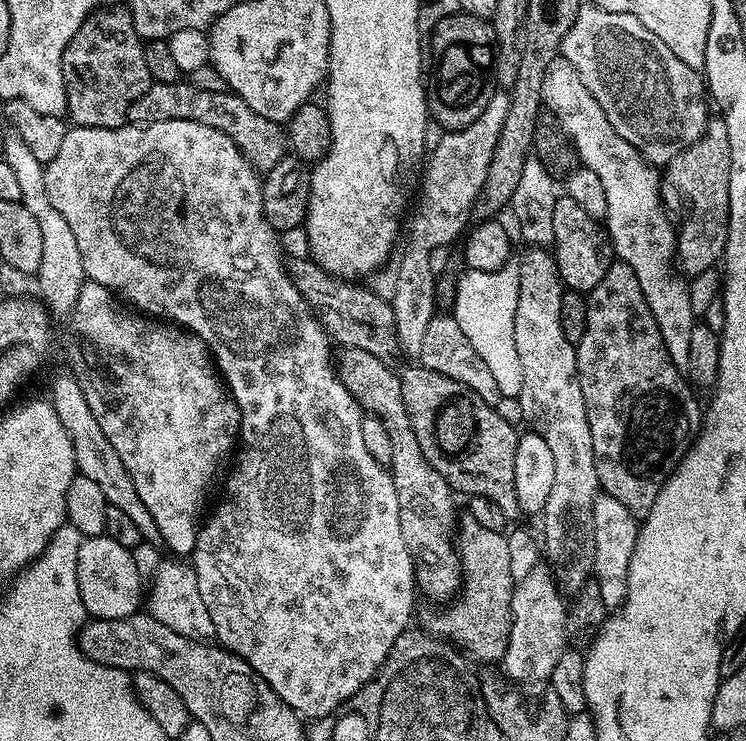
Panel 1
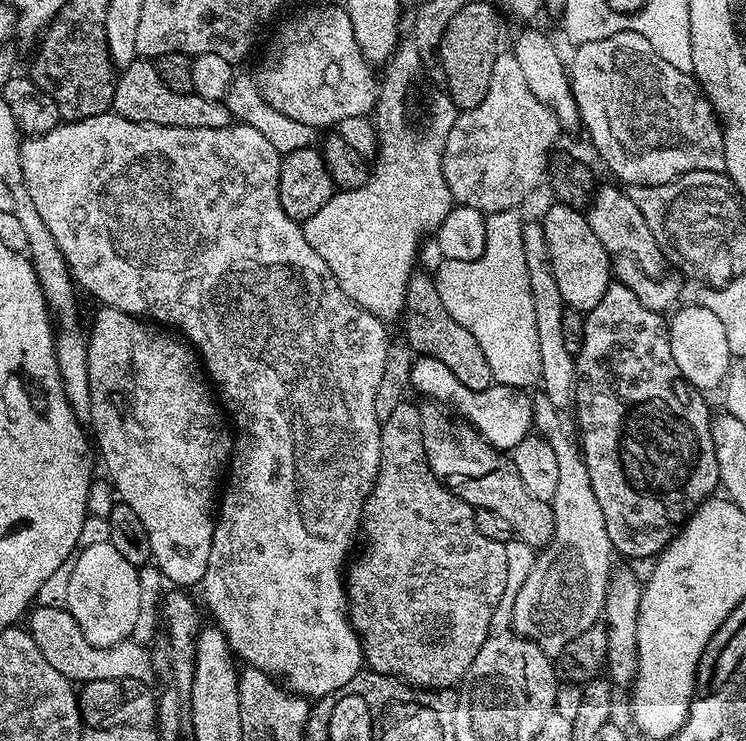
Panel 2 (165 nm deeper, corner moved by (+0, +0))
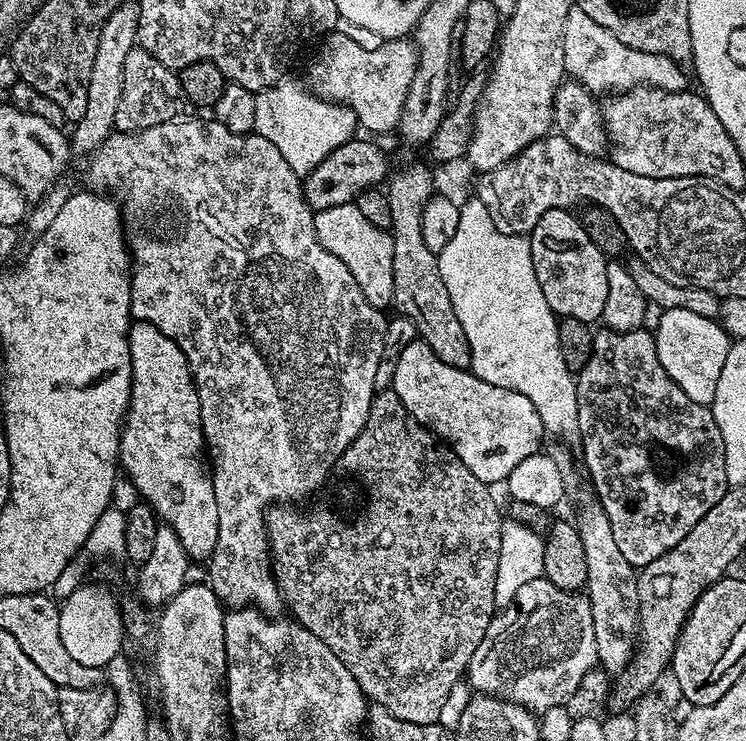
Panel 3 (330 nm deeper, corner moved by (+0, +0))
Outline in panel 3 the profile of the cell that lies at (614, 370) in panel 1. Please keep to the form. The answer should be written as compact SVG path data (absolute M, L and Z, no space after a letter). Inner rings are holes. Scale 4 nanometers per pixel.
M639 328L629 332L609 332L600 330L592 337L592 349L590 350L590 362L586 362L584 369L575 377L576 397L578 398L578 422L576 432L580 436L580 444L584 447L584 464L588 467L588 476L592 479L592 488L595 499L599 500L600 508L606 514L610 522L610 530L614 530L614 542L618 542L618 550L622 558L630 562L632 567L639 570L654 558L662 558L666 550L678 546L698 522L702 522L702 514L710 510L710 506L718 506L718 498L729 490L729 482L726 478L726 450L722 442L722 430L718 430L718 422L714 422L714 414L707 404L694 402L687 394L682 394L682 386L662 370L662 362L658 362L658 350L656 349L656 337L651 331Z

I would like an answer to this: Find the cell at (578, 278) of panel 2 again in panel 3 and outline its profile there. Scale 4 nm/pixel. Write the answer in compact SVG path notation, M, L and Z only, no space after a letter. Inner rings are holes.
M566 208L546 210L542 218L533 226L530 235L530 258L534 258L534 274L538 274L538 286L542 286L542 295L550 310L560 318L578 318L578 322L586 322L592 326L603 317L606 306L606 266L609 261L602 250L590 240L582 222L575 211Z

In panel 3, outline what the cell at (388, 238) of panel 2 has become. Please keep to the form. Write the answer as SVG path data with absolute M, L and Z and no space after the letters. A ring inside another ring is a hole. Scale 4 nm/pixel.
M355 203L330 206L330 210L315 213L314 230L318 234L318 242L322 242L322 246L326 246L326 250L330 250L330 254L340 259L346 270L354 274L354 282L358 282L366 302L375 308L387 309L392 304L394 294L394 246L391 231L374 226L374 222L364 217Z

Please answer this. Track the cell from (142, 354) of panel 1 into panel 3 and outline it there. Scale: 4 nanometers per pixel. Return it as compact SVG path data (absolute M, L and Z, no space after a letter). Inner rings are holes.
M141 320L135 321L129 327L128 345L130 346L130 366L132 367L132 389L130 390L130 398L128 399L128 411L124 426L120 429L119 467L122 469L123 475L127 479L132 480L139 492L139 499L143 503L149 504L156 511L157 517L167 527L172 528L174 534L178 534L178 542L182 542L189 561L207 562L214 554L214 546L218 546L218 502L214 502L214 486L212 485L210 464L206 459L206 445L204 442L204 431L202 430L202 418L200 417L200 403L198 402L198 394L196 393L196 384L192 380L192 371L186 362L186 354L182 354L178 342L166 338L166 334L162 334L162 330L158 330L158 326L147 324Z

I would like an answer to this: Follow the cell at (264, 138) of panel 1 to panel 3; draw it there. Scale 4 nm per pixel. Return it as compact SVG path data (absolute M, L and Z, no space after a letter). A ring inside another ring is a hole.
M132 48L130 54L126 54L126 66L122 66L122 98L118 98L118 111L114 114L115 131L141 132L150 126L162 126L162 122L177 119L183 108L186 108L186 101L180 90L179 75L173 69L162 66L162 62L158 62L158 58L154 58L154 54L145 48Z

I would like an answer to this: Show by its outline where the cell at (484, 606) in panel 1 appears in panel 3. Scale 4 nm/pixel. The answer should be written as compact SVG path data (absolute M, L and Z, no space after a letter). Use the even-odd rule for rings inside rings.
M391 390L377 392L372 397L366 424L362 426L358 438L354 438L354 442L350 442L350 446L346 446L346 450L338 458L330 480L332 493L325 500L318 501L313 508L303 512L300 509L303 507L300 506L277 504L269 508L265 515L264 525L268 531L272 576L276 579L280 599L286 605L287 611L288 608L292 611L289 612L291 619L310 630L314 638L326 642L326 646L330 646L330 640L344 640L346 630L354 630L358 624L362 630L368 624L370 628L374 628L374 632L380 632L382 628L390 626L390 636L402 638L402 644L406 646L404 654L400 654L400 664L404 664L408 668L406 672L414 678L410 682L414 682L412 694L416 700L416 724L435 724L450 690L467 673L470 658L474 650L478 650L478 642L482 642L493 616L498 612L494 602L494 582L498 582L498 558L502 554L502 515L500 516L500 508L492 497L493 489L474 478L474 474L452 453L451 448L433 436L427 428L423 428L408 413L406 406L402 406L398 394Z

